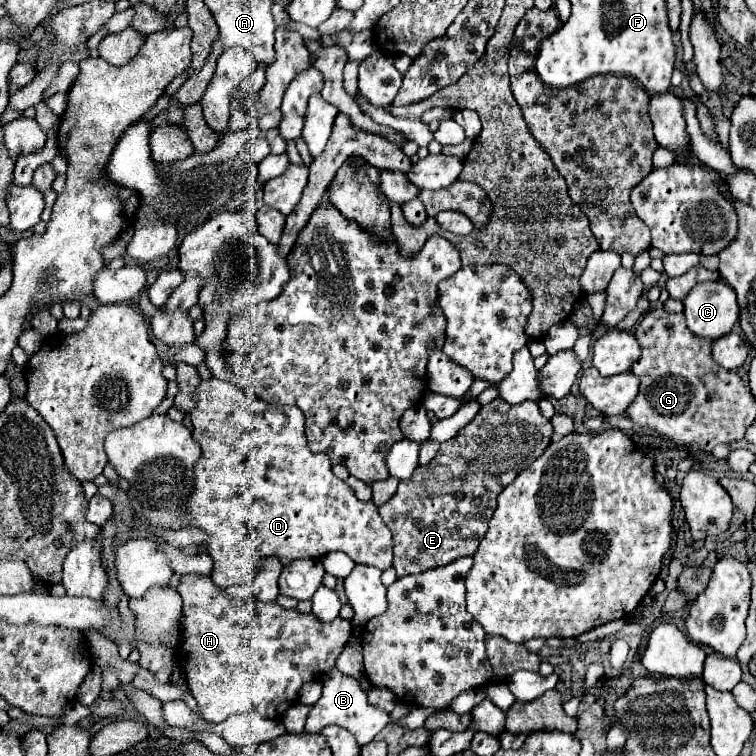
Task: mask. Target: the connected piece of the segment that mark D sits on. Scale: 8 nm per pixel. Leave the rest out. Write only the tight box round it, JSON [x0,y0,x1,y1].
[188,378,392,588]

